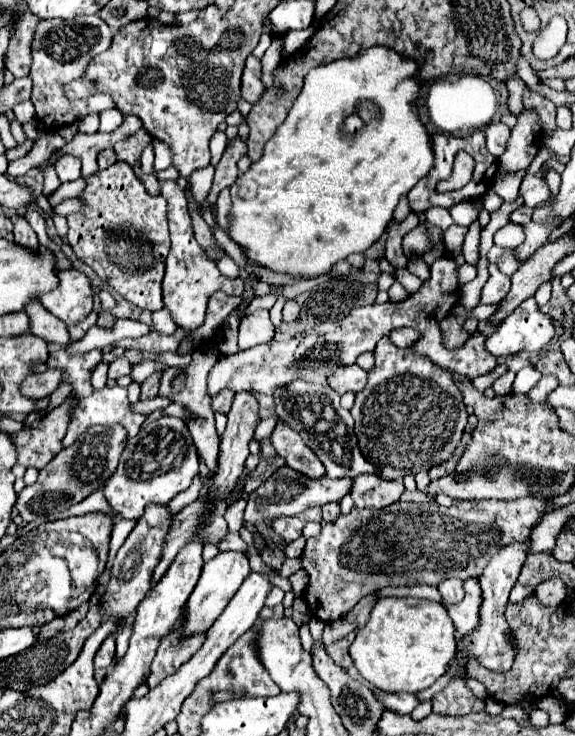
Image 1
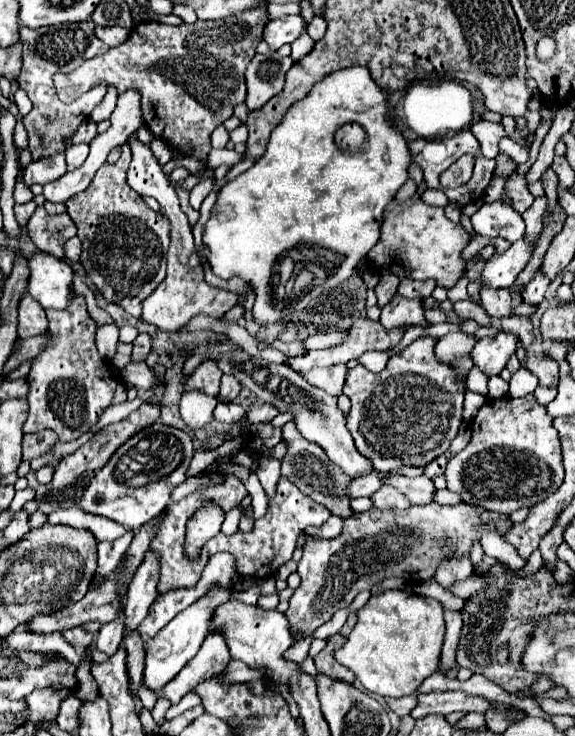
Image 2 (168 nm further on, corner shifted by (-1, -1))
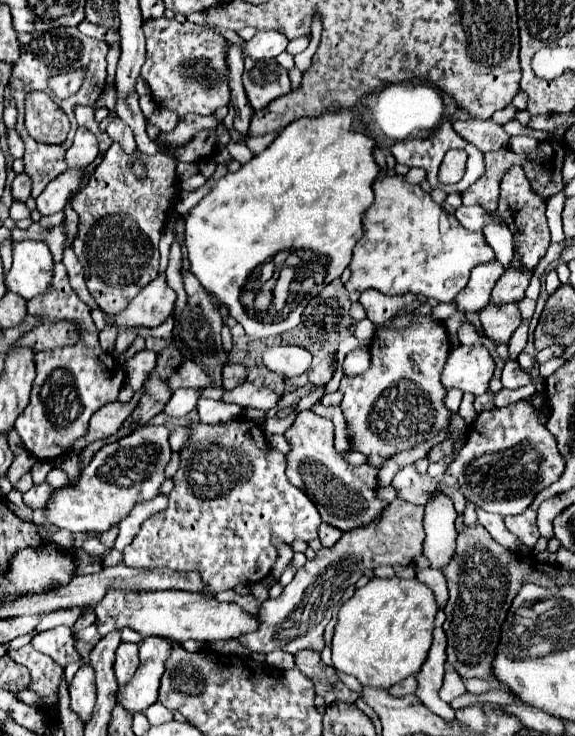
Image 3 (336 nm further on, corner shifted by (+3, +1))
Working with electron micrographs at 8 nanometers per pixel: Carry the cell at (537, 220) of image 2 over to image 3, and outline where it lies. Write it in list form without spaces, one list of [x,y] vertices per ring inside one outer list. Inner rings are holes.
[[[514,253],[510,267],[504,269],[502,277],[496,281],[494,289],[492,289],[492,303],[516,303],[524,297],[524,291],[530,283],[530,269],[524,267],[524,263],[520,261],[520,253]]]

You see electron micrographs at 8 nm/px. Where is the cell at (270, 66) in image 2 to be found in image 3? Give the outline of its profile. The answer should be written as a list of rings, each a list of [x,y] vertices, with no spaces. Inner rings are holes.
[[[244,57],[242,81],[248,101],[256,111],[264,109],[270,101],[290,91],[288,71],[276,59],[258,61],[252,57]]]

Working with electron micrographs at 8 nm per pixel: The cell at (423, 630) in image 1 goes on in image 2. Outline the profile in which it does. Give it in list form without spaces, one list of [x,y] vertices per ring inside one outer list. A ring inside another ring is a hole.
[[[388,589],[372,595],[356,615],[358,621],[346,643],[334,651],[334,659],[348,667],[366,691],[382,697],[404,697],[416,693],[420,683],[438,671],[444,639],[444,611],[436,599]]]

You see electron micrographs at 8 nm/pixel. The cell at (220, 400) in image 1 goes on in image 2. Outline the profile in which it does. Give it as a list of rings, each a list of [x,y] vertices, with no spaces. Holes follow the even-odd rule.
[[[222,375],[222,385],[220,385],[220,395],[224,401],[234,401],[234,397],[240,391],[240,383],[238,379],[234,379],[232,375]]]

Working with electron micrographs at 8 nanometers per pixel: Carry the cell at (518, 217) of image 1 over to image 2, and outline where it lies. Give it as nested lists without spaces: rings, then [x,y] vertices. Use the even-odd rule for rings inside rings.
[[[484,203],[472,217],[474,233],[484,237],[502,237],[510,243],[518,241],[524,235],[524,221],[518,211],[506,203]]]

